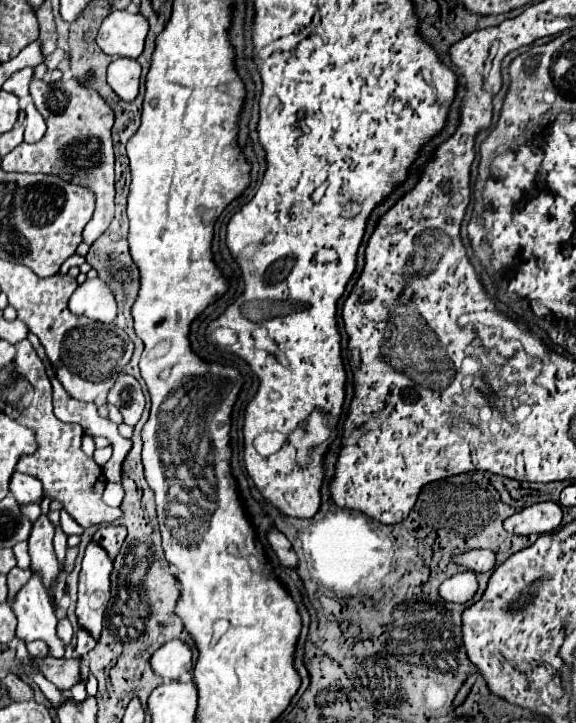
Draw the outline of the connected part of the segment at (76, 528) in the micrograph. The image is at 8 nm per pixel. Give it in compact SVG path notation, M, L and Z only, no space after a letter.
M62 509L60 511L60 529L66 533L66 535L82 535L84 529Z

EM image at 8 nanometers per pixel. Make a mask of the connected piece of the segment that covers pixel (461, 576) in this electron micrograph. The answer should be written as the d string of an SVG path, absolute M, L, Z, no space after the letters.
M474 571L458 573L440 585L442 599L452 603L466 603L476 595L476 591L478 591L478 579Z

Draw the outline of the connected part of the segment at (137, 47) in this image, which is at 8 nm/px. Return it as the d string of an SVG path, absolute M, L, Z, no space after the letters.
M112 11L102 23L96 43L110 57L136 59L144 49L146 33L148 21L140 13L130 15L128 11Z

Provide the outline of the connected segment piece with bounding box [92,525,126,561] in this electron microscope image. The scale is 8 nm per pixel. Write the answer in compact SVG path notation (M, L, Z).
M112 525L100 527L100 529L94 533L94 537L92 537L94 543L98 543L100 547L104 547L104 551L108 553L108 557L110 557L112 561L116 559L118 551L120 551L120 547L122 547L122 543L124 543L124 539L126 539L126 529L124 529L124 527L112 527Z

